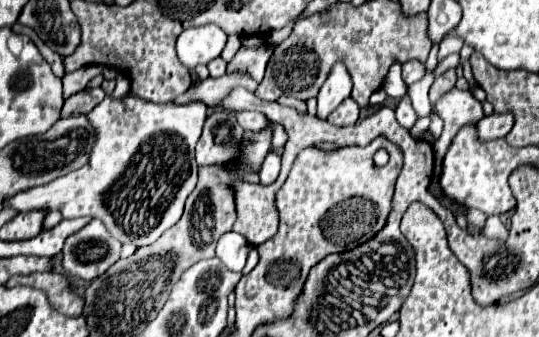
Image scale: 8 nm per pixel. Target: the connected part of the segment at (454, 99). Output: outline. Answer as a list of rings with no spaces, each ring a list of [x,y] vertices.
[[[457,88],[449,90],[449,94],[445,94],[439,100],[435,104],[435,110],[439,112],[439,116],[445,122],[439,140],[432,145],[435,150],[435,158],[441,162],[445,152],[449,150],[449,144],[453,142],[455,134],[467,124],[477,124],[485,114],[483,114],[481,102],[469,90],[463,92]]]

